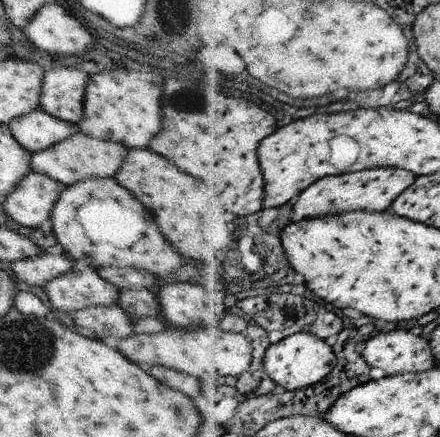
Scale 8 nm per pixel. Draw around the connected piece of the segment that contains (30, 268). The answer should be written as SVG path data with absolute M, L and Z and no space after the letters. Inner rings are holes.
M45 252L36 258L12 264L12 270L17 281L24 281L41 289L46 283L72 268L74 267L64 254L51 255Z

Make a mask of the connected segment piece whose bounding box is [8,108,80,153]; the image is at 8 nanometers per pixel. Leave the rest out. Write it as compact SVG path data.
M40 108L15 118L8 128L14 138L31 153L40 152L80 131L78 123L60 120Z

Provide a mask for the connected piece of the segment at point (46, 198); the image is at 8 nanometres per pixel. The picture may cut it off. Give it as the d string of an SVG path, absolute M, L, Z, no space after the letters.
M31 170L20 184L7 194L3 210L18 224L39 228L44 220L51 217L52 209L66 187L48 175Z

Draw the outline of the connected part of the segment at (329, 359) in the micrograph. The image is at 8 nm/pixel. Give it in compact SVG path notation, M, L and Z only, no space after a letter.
M296 333L285 337L279 343L270 345L264 357L264 369L280 390L310 388L328 378L336 366L338 355L334 347L316 333Z

